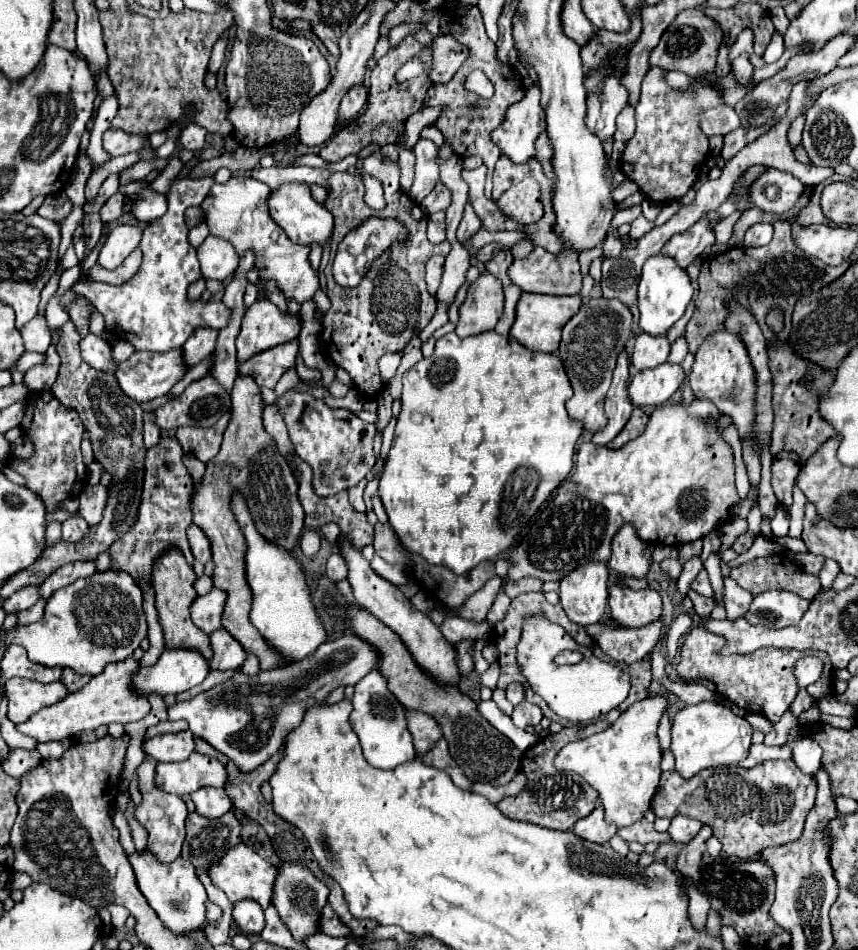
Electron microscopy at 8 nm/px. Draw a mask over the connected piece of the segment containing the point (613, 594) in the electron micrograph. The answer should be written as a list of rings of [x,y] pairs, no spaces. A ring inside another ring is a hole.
[[[613,585],[609,589],[609,617],[621,627],[645,627],[661,617],[661,597],[649,587],[633,591]]]

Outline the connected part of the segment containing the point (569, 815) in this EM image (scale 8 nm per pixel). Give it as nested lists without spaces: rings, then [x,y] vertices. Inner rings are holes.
[[[597,721],[597,723],[589,723],[589,725],[563,727],[555,735],[543,737],[537,745],[533,745],[529,751],[523,753],[521,773],[525,773],[525,777],[527,777],[525,789],[521,793],[513,795],[513,797],[505,797],[503,801],[499,801],[497,809],[505,817],[515,819],[515,821],[527,821],[527,823],[535,823],[535,825],[541,825],[541,827],[547,827],[547,829],[557,829],[557,831],[569,831],[579,819],[587,817],[593,811],[599,795],[579,775],[557,771],[553,767],[553,759],[555,759],[557,751],[561,751],[561,747],[565,747],[567,743],[589,737],[593,733],[599,733],[599,731],[607,729],[607,727],[609,727],[607,721]]]

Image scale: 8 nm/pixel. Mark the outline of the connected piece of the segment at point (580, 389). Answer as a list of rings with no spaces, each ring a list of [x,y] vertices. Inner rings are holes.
[[[585,299],[573,319],[563,327],[563,339],[559,345],[559,357],[565,365],[567,377],[575,395],[567,401],[567,411],[571,417],[583,421],[585,431],[597,433],[605,427],[605,411],[603,401],[607,389],[611,385],[611,373],[615,369],[619,353],[627,347],[629,339],[635,335],[633,331],[633,313],[619,299]]]

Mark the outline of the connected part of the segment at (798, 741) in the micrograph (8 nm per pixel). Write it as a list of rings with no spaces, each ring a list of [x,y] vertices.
[[[795,727],[789,735],[787,741],[793,747],[793,761],[795,765],[805,773],[805,775],[815,775],[821,769],[821,747],[817,747],[817,743],[813,743],[813,739],[805,739],[801,735],[801,729]]]

